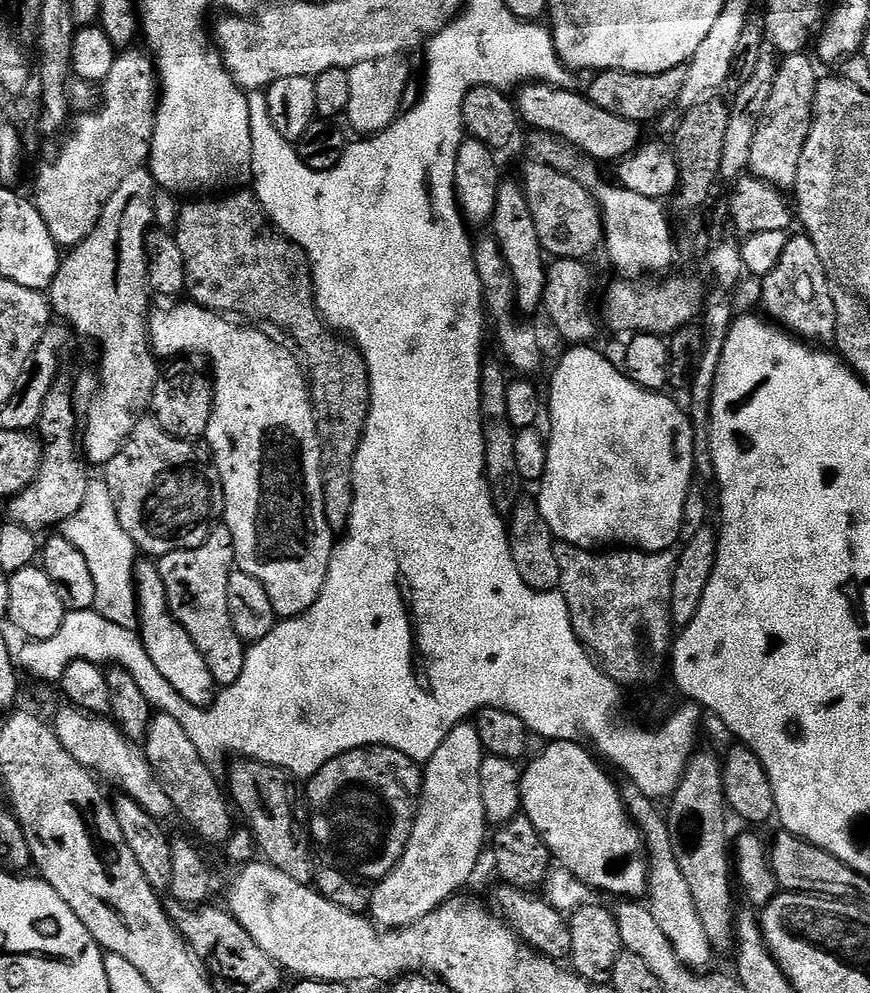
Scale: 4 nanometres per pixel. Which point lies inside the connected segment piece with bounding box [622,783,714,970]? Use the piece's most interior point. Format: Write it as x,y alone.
668,897

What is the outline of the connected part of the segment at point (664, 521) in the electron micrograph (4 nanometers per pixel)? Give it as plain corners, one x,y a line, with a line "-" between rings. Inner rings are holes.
572,346
567,350
568,353
561,358
560,361
556,364
556,373
552,376
552,397
547,397
546,408
552,411
552,433
549,431
547,433
546,439
550,445
550,455
546,458
546,474
543,476
540,481
538,481
538,488
540,488
540,496
538,495
538,503
540,505
540,513
542,518
546,518
546,526
550,526
553,536
556,537
557,541
563,542
565,544
572,544
576,548
586,548
589,550
608,550
613,546
619,546
624,550
635,550
637,552
666,552
669,551
675,545
679,538
679,527
682,525
682,514
683,507
686,505
686,498
688,493
693,490
694,483
692,483
692,476
694,477
694,469
696,463
694,462
694,434
692,433
692,422
687,411
684,412
671,400
670,397
664,396
663,391
651,392
649,388
643,388
638,386
636,383
630,379
619,367
616,368
603,356
600,352
595,352
595,347
592,346

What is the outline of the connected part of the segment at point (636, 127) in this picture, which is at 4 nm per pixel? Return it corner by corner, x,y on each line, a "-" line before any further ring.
525,84
515,93
514,103
521,121
527,127
529,124
529,129
557,136
590,160
619,162
635,152
642,140
641,125
624,116
610,114
602,110
602,106
594,106
587,95
580,93
579,96
578,93
567,88
552,88
548,84

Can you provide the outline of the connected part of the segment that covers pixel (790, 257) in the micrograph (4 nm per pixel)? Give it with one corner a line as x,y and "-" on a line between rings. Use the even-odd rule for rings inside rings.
807,234
789,235
786,250
778,260
778,266
770,270
760,281
760,304
764,307
763,315
771,323
781,327
786,332
816,346
828,346
836,339
838,326
838,310
834,310
834,294
830,294
830,282
826,278
826,266
822,266
822,258
814,242

